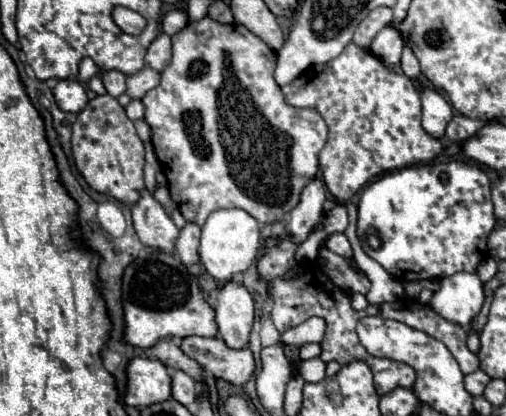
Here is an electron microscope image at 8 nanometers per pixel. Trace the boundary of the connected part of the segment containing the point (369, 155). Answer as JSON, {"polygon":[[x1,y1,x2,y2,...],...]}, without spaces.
{"polygon":[[349,43,337,59,309,69,301,77,285,85,283,95,289,105,313,107,325,119,329,127,329,139,319,153,319,167,325,187,339,203,347,203,373,177,411,167,415,163,427,163,443,149,441,141,427,135,421,127,421,99,413,81,407,75,389,69,371,51,361,49,355,43]]}

